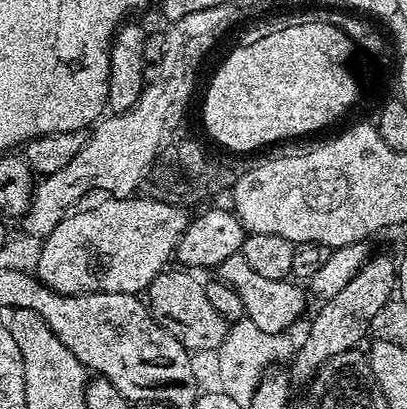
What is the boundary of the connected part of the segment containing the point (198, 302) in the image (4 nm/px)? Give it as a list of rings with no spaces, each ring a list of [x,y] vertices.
[[[167,268],[152,280],[148,291],[148,307],[151,316],[187,350],[217,352],[229,334],[231,323],[227,322],[224,316],[220,316],[216,308],[212,308],[212,304],[208,301],[206,282],[198,279],[201,277],[195,271],[189,268],[174,269]]]

